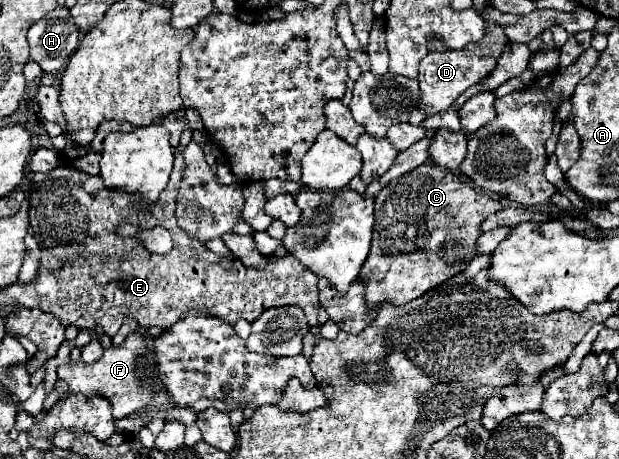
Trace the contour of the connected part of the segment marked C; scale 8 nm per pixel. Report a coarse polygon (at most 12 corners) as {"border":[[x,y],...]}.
{"border":[[424,164],[380,190],[366,302],[466,270],[504,204]]}

